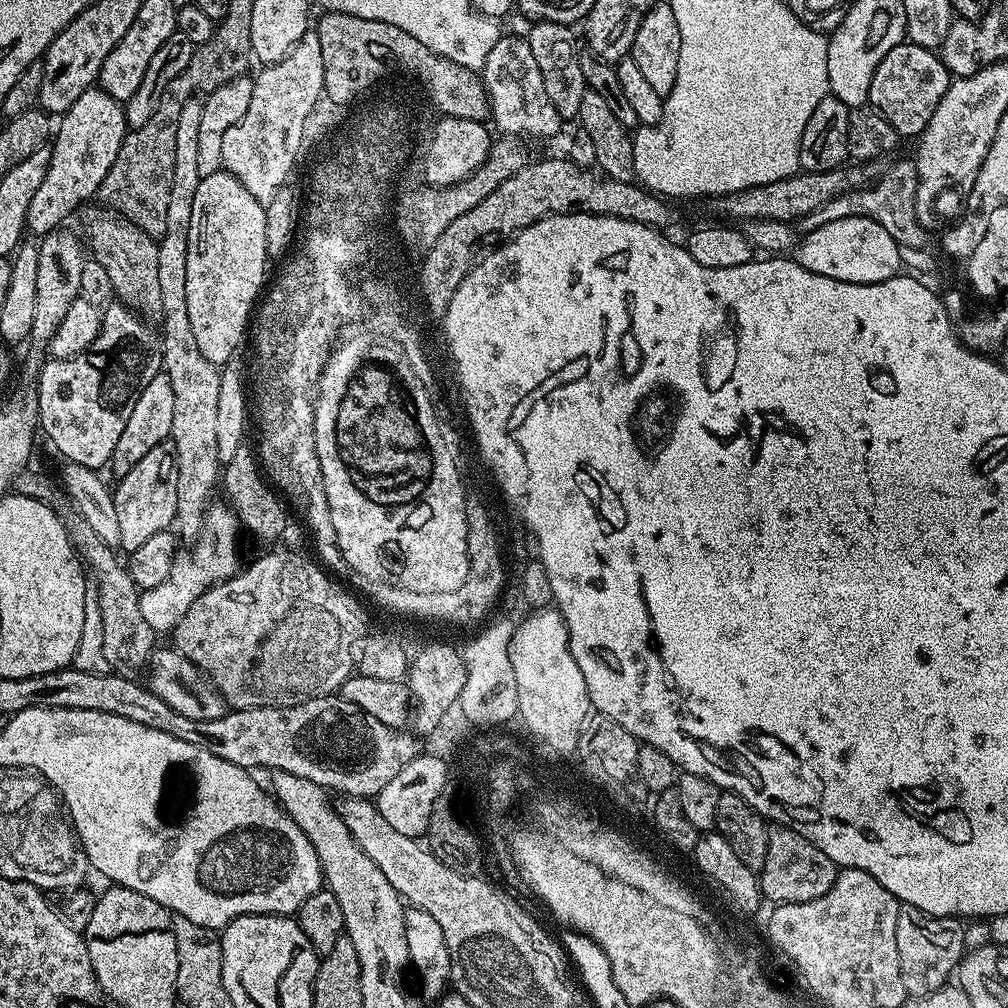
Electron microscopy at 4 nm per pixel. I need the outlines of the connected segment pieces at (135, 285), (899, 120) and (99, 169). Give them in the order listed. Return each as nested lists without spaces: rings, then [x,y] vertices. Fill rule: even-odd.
[[[96,207],[94,212],[88,212],[84,216],[84,233],[87,243],[90,245],[90,252],[96,255],[98,263],[104,267],[104,272],[108,275],[108,280],[112,283],[112,288],[116,291],[115,299],[129,308],[135,310],[145,318],[159,317],[163,313],[162,289],[158,286],[158,243],[150,234],[146,234],[134,222],[125,220],[118,212],[105,210],[103,207]]]
[[[911,42],[894,46],[882,62],[874,70],[874,78],[870,78],[870,94],[868,103],[877,108],[894,126],[901,137],[919,137],[928,127],[934,110],[938,110],[938,102],[942,102],[942,94],[946,94],[950,83],[950,73],[944,61],[931,48],[923,48]]]
[[[98,86],[85,90],[82,98],[78,98],[70,110],[63,112],[59,120],[50,144],[52,157],[46,178],[42,178],[42,186],[34,190],[34,198],[28,200],[26,228],[36,238],[61,227],[65,223],[64,219],[83,200],[88,200],[91,196],[93,199],[99,193],[102,182],[106,174],[110,174],[110,166],[114,166],[114,158],[118,158],[118,150],[122,150],[124,138],[130,131],[124,117],[124,104]]]

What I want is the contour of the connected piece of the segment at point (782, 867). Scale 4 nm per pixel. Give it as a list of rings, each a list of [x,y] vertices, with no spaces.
[[[772,824],[766,838],[766,862],[758,873],[760,894],[765,901],[772,900],[773,905],[797,904],[822,898],[830,886],[834,886],[838,865],[821,850],[810,843],[802,834],[790,830],[781,824]]]

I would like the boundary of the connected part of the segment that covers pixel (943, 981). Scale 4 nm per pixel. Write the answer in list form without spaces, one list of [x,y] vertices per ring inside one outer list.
[[[909,904],[898,914],[898,962],[902,970],[902,986],[909,997],[919,998],[938,991],[953,979],[966,955],[964,928],[959,919],[931,916]]]

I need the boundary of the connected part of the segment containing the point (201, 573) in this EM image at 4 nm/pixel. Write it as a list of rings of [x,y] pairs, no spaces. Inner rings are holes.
[[[213,503],[204,514],[204,527],[200,529],[200,535],[196,537],[189,552],[177,551],[174,558],[174,566],[170,566],[170,578],[153,588],[141,591],[140,605],[142,606],[142,618],[152,627],[157,634],[171,633],[178,622],[194,606],[194,602],[203,592],[236,575],[241,567],[240,556],[236,553],[236,535],[242,532],[242,525],[237,519],[236,513],[227,503]]]

